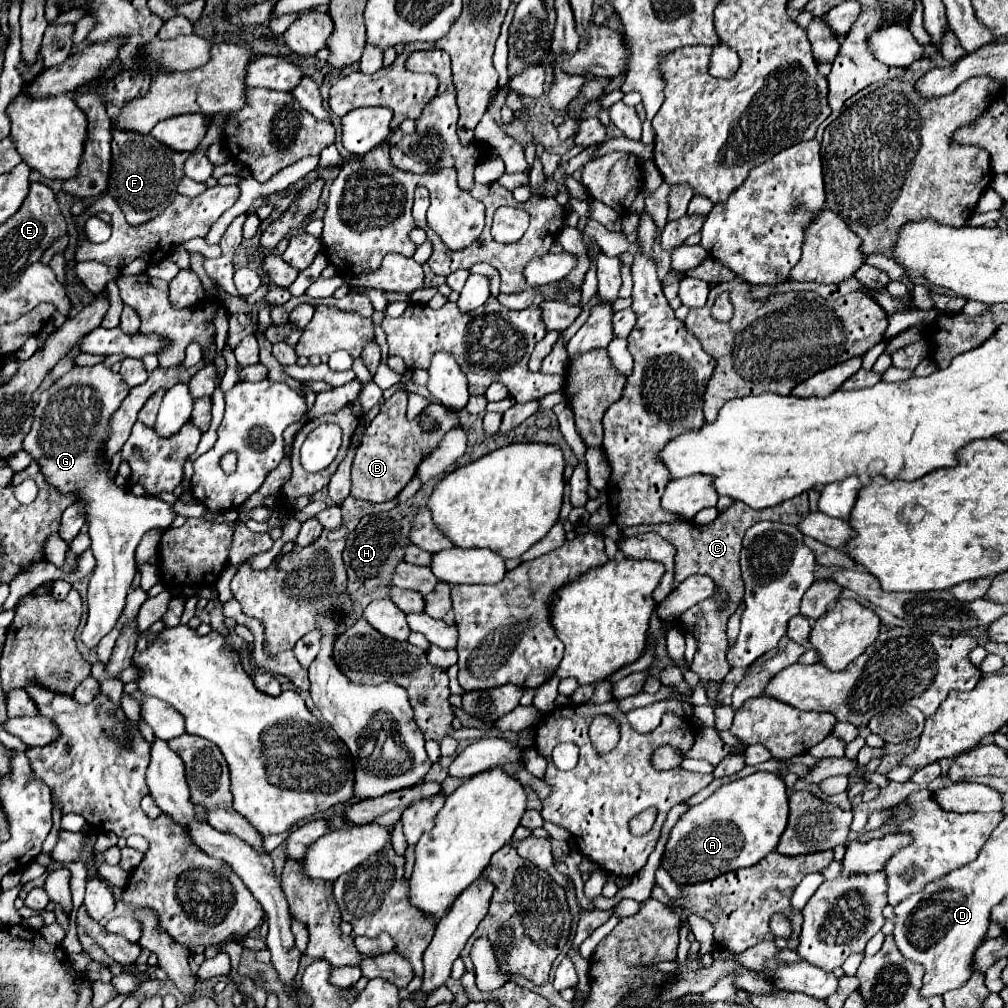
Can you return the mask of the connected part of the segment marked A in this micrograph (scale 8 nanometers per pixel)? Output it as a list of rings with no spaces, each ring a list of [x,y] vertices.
[[[754,772],[722,784],[702,804],[688,808],[668,834],[660,866],[680,886],[706,882],[720,874],[754,866],[776,848],[786,822],[788,792],[784,780],[772,772]]]

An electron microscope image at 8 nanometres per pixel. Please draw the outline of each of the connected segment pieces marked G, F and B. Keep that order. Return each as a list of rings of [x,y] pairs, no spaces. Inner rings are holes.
[[[74,366],[68,374],[58,378],[48,390],[40,394],[40,400],[34,408],[34,422],[32,430],[24,438],[24,452],[30,454],[32,462],[40,466],[40,472],[44,474],[46,482],[54,486],[60,494],[74,494],[76,502],[82,504],[82,512],[86,514],[86,522],[90,528],[92,538],[92,552],[96,558],[96,568],[88,584],[88,620],[80,634],[82,644],[88,650],[94,650],[98,642],[116,626],[116,620],[120,618],[128,588],[132,584],[132,578],[136,576],[136,562],[134,554],[138,542],[142,540],[144,532],[152,528],[168,528],[177,514],[170,504],[166,504],[160,498],[142,498],[134,496],[130,490],[116,486],[116,482],[110,478],[110,462],[104,456],[104,442],[108,438],[108,422],[112,414],[120,408],[122,400],[128,396],[130,388],[124,382],[124,378],[110,368],[80,368]]]
[[[112,130],[112,170],[108,192],[118,200],[128,224],[138,226],[156,218],[174,200],[176,186],[184,176],[184,154],[174,152],[150,134],[128,134],[122,130]]]
[[[396,392],[380,408],[380,414],[364,430],[352,462],[352,496],[368,502],[388,502],[414,478],[418,464],[428,456],[442,436],[458,426],[458,414],[440,404],[430,404],[414,420],[406,418],[406,392]]]

